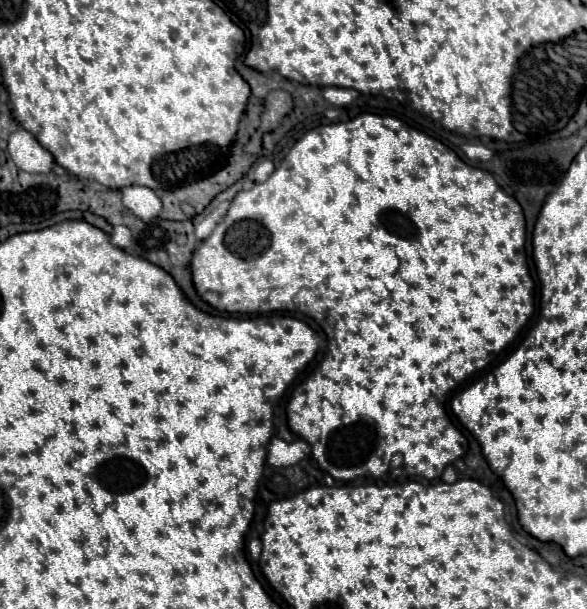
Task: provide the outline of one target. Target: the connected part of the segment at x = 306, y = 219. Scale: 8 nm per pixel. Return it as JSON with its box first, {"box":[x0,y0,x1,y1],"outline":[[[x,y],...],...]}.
{"box":[191,114,535,480],"outline":[[[359,114],[349,122],[335,122],[307,132],[295,142],[269,180],[255,184],[253,190],[243,190],[235,196],[225,220],[217,224],[211,236],[195,250],[191,270],[197,294],[221,312],[301,312],[325,332],[329,356],[295,388],[295,396],[287,406],[287,416],[291,430],[311,444],[313,458],[321,470],[329,472],[335,480],[353,480],[359,476],[383,478],[389,470],[393,454],[397,452],[405,456],[405,474],[423,476],[427,480],[441,478],[445,466],[462,457],[467,446],[465,436],[455,428],[445,410],[449,394],[457,390],[457,386],[469,376],[483,370],[507,344],[511,344],[535,310],[535,282],[527,266],[525,216],[519,202],[509,196],[487,170],[465,164],[443,142],[407,126],[393,116]]]}

